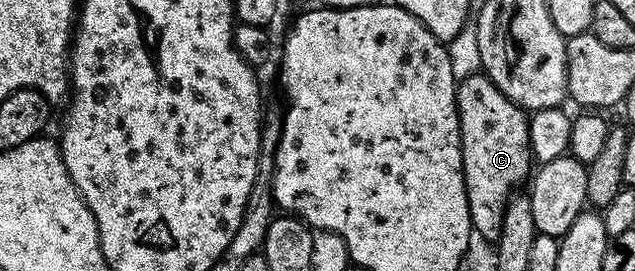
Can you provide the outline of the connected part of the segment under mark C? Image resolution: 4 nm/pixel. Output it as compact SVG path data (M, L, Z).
M482 72L462 78L458 82L455 90L455 102L459 108L461 159L463 160L465 195L469 203L471 227L476 238L484 237L485 240L495 243L498 242L501 235L501 223L507 205L516 196L517 190L515 188L523 180L526 182L533 173L533 158L529 143L529 113L515 101L510 101Z

